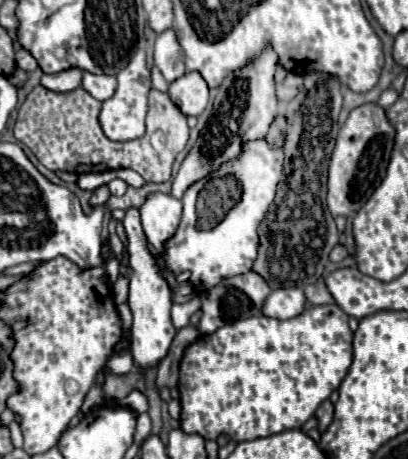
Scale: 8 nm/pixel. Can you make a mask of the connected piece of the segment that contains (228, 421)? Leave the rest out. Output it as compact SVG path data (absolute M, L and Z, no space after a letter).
M315 305L287 321L259 315L201 335L185 349L179 365L181 429L197 433L207 441L225 433L239 443L303 427L315 415L317 407L339 387L351 367L353 331L347 319L339 305Z

